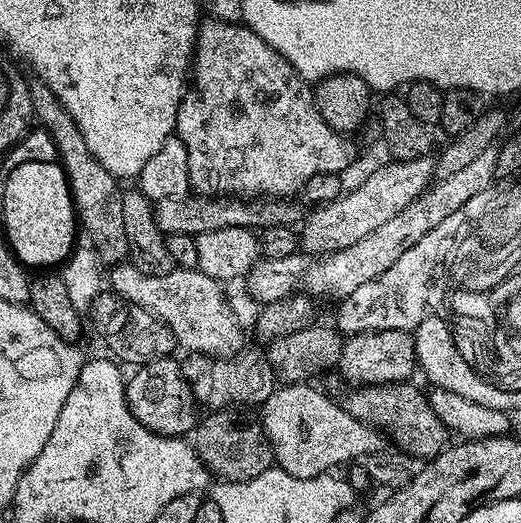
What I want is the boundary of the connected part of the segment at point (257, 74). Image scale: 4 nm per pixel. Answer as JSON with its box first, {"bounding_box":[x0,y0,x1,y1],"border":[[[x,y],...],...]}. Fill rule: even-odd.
{"bounding_box":[175,18,356,198],"border":[[[211,18],[201,19],[200,27],[196,30],[196,50],[190,69],[190,84],[191,87],[185,91],[184,98],[178,106],[175,135],[179,136],[180,141],[186,146],[188,175],[191,177],[190,188],[193,193],[236,198],[292,198],[297,195],[295,192],[299,193],[303,189],[306,182],[310,182],[310,178],[314,178],[314,174],[344,174],[356,156],[355,146],[348,141],[351,139],[336,132],[323,120],[313,96],[313,85],[301,78],[298,70],[294,70],[294,66],[290,66],[290,62],[286,62],[286,58],[282,58],[278,50],[274,50],[262,38],[258,38],[258,34],[254,34],[254,30],[243,23],[231,24]]]}

